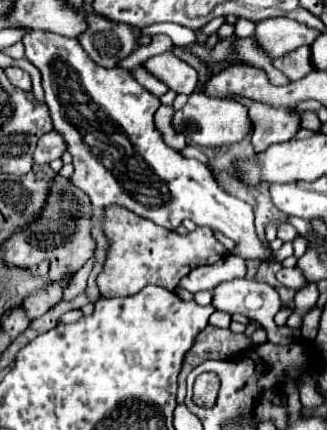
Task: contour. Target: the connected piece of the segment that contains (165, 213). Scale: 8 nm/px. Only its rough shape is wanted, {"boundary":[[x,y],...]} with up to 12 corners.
{"boundary":[[26,29],[68,181],[278,263],[252,207],[154,125],[160,99],[80,41]]}

